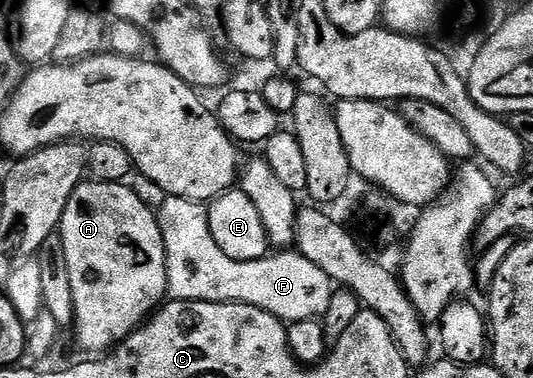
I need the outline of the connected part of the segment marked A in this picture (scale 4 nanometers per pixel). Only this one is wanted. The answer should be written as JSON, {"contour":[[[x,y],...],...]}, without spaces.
{"contour":[[[84,180],[76,186],[73,196],[65,204],[63,218],[59,222],[57,231],[63,239],[65,261],[68,264],[69,283],[72,289],[72,308],[74,310],[73,331],[75,338],[87,350],[91,352],[107,352],[119,345],[123,339],[127,338],[143,325],[145,319],[168,297],[168,283],[166,270],[166,248],[163,243],[161,228],[156,218],[156,211],[142,202],[141,198],[123,182],[96,182],[94,180]]]}

